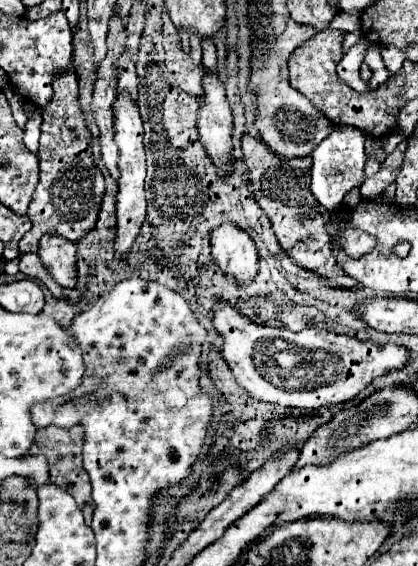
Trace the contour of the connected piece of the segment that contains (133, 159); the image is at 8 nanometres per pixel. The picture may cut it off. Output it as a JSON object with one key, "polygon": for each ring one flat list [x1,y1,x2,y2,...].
{"polygon":[[118,94,114,102,114,140,120,148,120,180,118,180,118,200,116,200,116,214,118,214,118,238,116,238,116,252,122,256,130,250,132,242,136,240,140,226,146,218,146,196,144,196,144,176,146,176,146,158,144,158,144,144,142,144,142,120,138,112,136,100,128,98,128,94]]}

